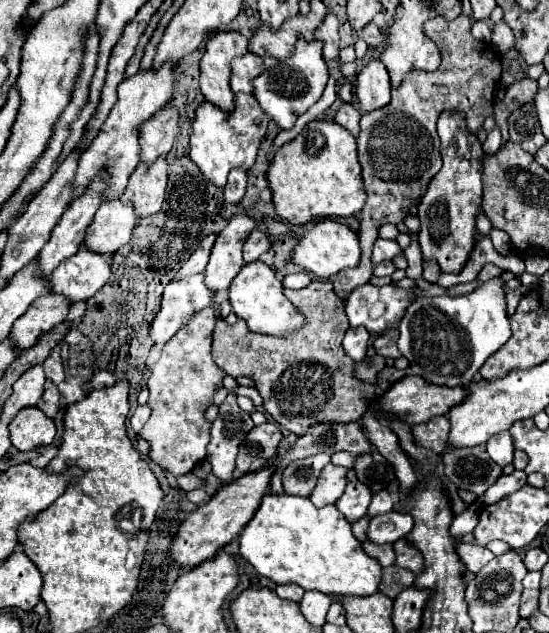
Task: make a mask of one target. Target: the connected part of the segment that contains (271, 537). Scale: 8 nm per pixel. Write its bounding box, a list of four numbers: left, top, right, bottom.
[240,493,382,597]

